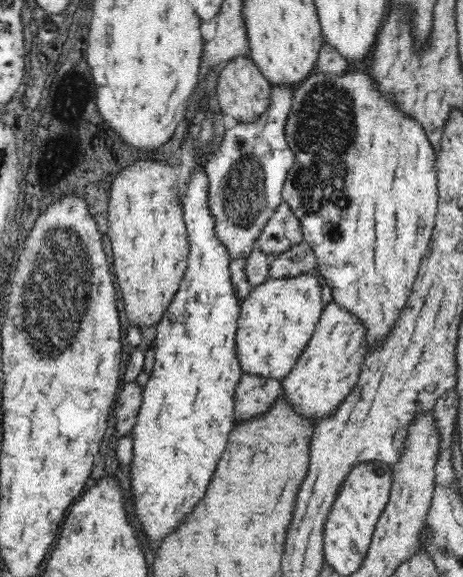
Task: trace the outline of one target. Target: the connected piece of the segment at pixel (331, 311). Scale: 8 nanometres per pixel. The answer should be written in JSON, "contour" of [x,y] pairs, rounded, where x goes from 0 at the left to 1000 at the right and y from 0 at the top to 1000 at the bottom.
{"contour":[[[717,520],[695,537],[678,579],[635,638],[607,660],[611,690],[639,718],[678,728],[680,738],[695,724],[717,721],[734,697],[765,676],[793,610],[780,555]]]}

